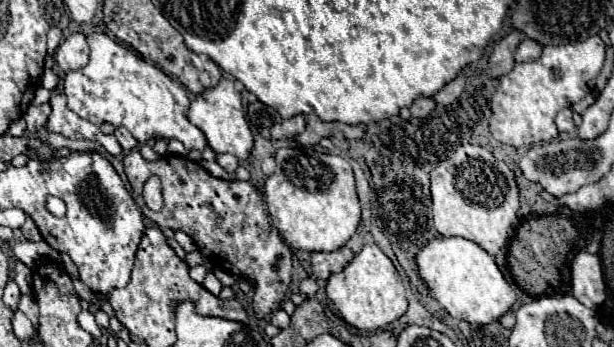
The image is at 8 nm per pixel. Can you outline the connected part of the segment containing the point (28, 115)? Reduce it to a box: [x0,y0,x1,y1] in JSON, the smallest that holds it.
[23,105,51,133]

